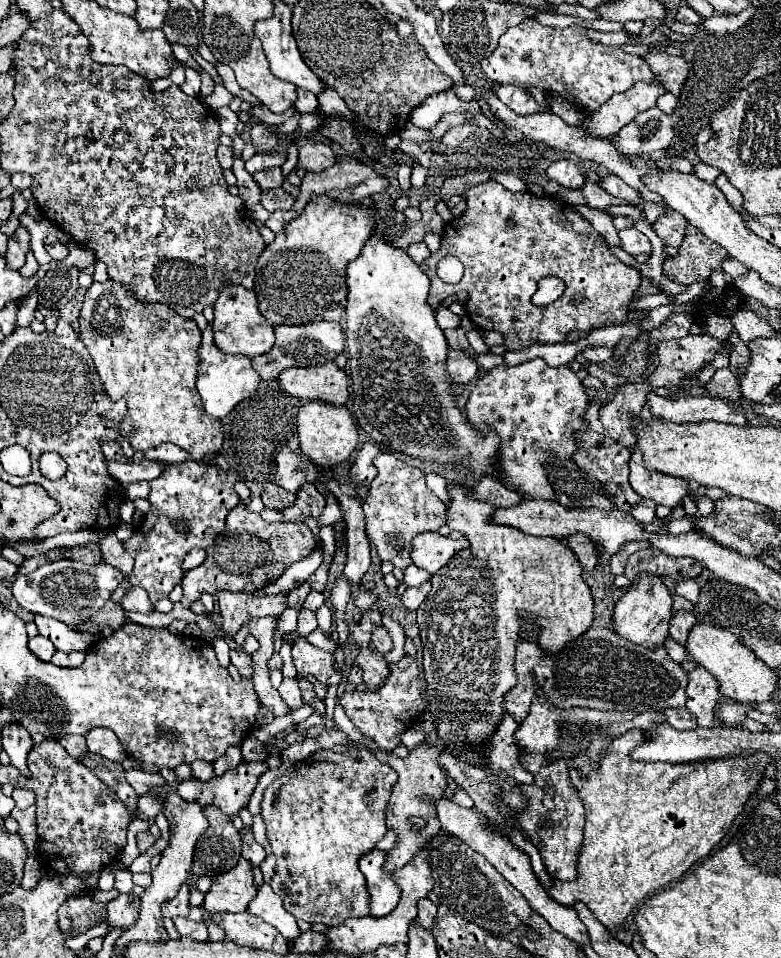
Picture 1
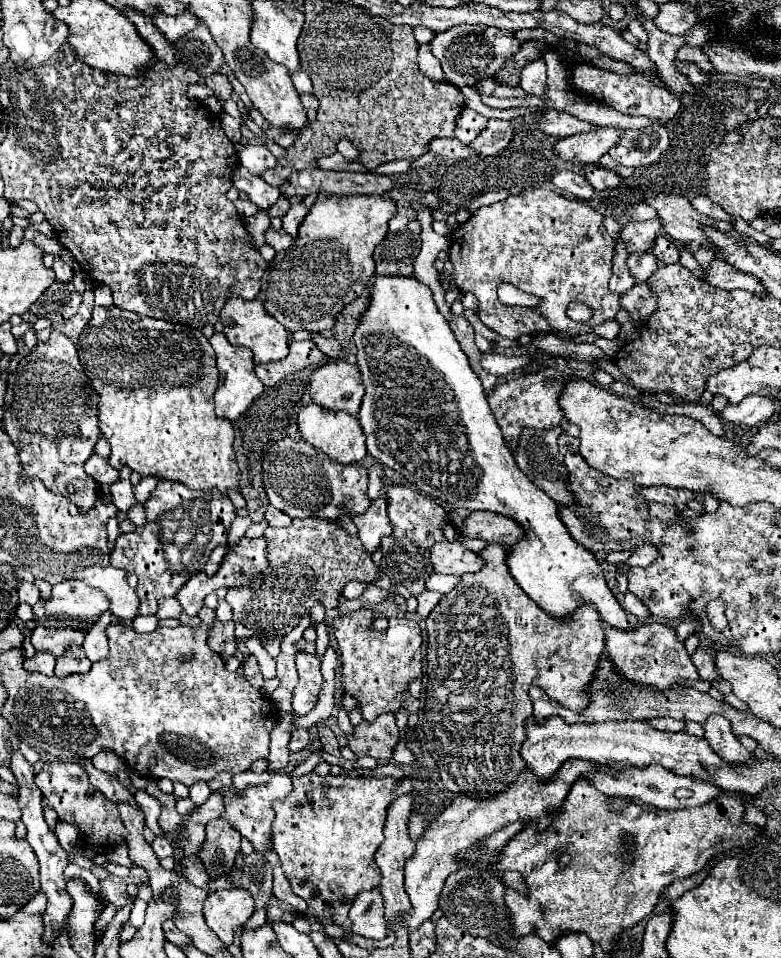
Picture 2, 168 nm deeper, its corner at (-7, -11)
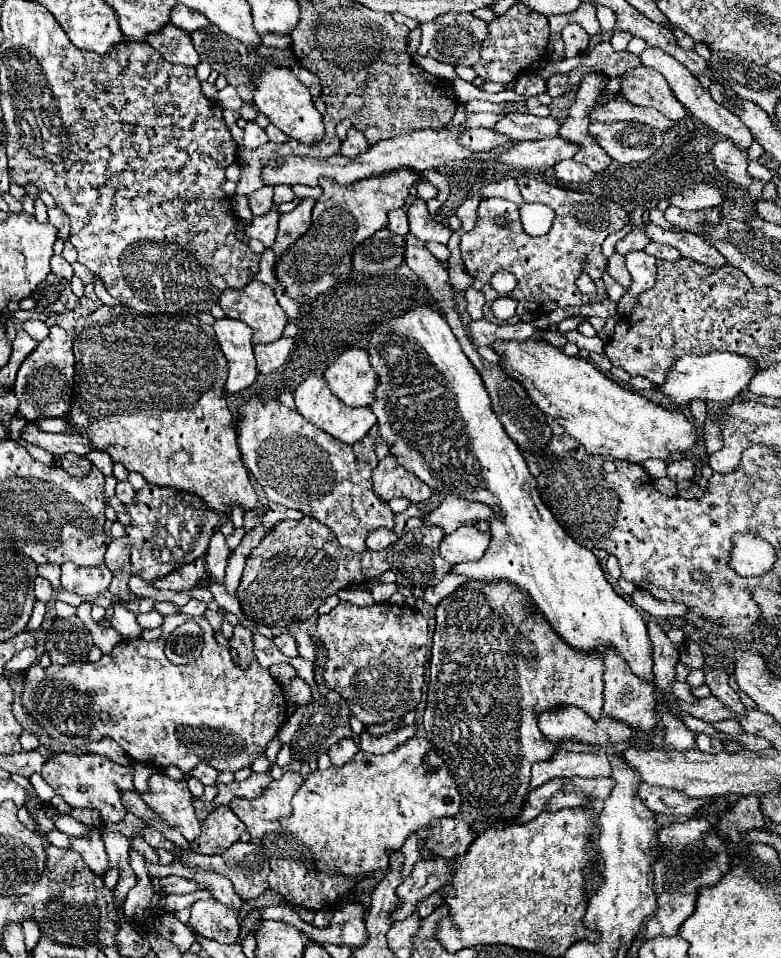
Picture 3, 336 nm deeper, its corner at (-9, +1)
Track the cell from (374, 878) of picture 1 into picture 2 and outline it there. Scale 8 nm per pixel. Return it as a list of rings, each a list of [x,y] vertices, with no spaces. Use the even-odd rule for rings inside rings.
[[[379,888],[361,892],[351,906],[351,932],[363,938],[383,940],[387,936],[387,926],[383,918],[383,902]]]

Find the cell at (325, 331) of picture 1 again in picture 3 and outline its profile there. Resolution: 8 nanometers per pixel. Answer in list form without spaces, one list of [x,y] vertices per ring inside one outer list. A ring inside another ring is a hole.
[[[283,336],[277,342],[255,346],[255,358],[257,358],[259,372],[261,374],[269,374],[269,372],[275,372],[279,366],[283,366],[285,360],[287,360],[287,356],[289,356],[289,352],[295,346],[295,342],[295,338]]]

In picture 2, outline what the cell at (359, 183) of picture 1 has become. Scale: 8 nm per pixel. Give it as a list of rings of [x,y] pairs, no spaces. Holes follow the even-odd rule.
[[[307,198],[301,202],[301,204],[293,204],[289,208],[289,212],[283,216],[283,230],[287,234],[291,234],[293,238],[297,238],[297,230],[299,230],[299,224],[303,222],[303,218],[307,216]]]

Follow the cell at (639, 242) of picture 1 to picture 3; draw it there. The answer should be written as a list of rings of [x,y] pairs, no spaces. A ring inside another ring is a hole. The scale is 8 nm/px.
[[[629,252],[627,256],[627,270],[631,274],[631,286],[627,288],[625,296],[617,302],[617,312],[621,316],[629,316],[635,308],[635,302],[639,300],[639,294],[649,290],[655,284],[655,272],[657,272],[657,260],[651,258],[647,252]]]

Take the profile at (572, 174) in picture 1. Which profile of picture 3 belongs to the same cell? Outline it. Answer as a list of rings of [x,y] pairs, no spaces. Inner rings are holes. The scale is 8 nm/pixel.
[[[563,160],[563,162],[555,164],[553,172],[559,180],[569,182],[569,184],[585,184],[585,182],[591,182],[595,178],[595,174],[587,166],[577,164],[575,160]]]

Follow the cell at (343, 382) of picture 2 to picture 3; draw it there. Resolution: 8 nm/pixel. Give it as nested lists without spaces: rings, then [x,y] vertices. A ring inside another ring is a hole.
[[[345,350],[323,374],[331,392],[351,408],[369,406],[377,376],[369,364],[367,350]]]

